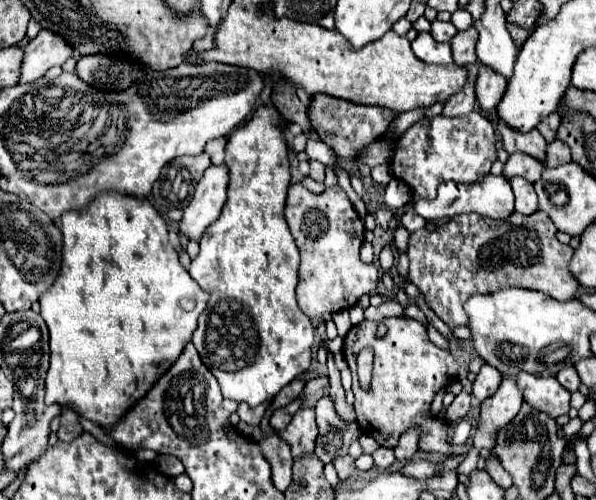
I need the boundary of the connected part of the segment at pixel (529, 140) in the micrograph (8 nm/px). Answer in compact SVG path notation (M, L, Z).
M499 123L499 131L503 137L503 147L507 153L525 153L533 159L545 163L547 157L547 143L543 141L543 135L539 135L537 129L529 133L519 133L507 127L505 123Z

